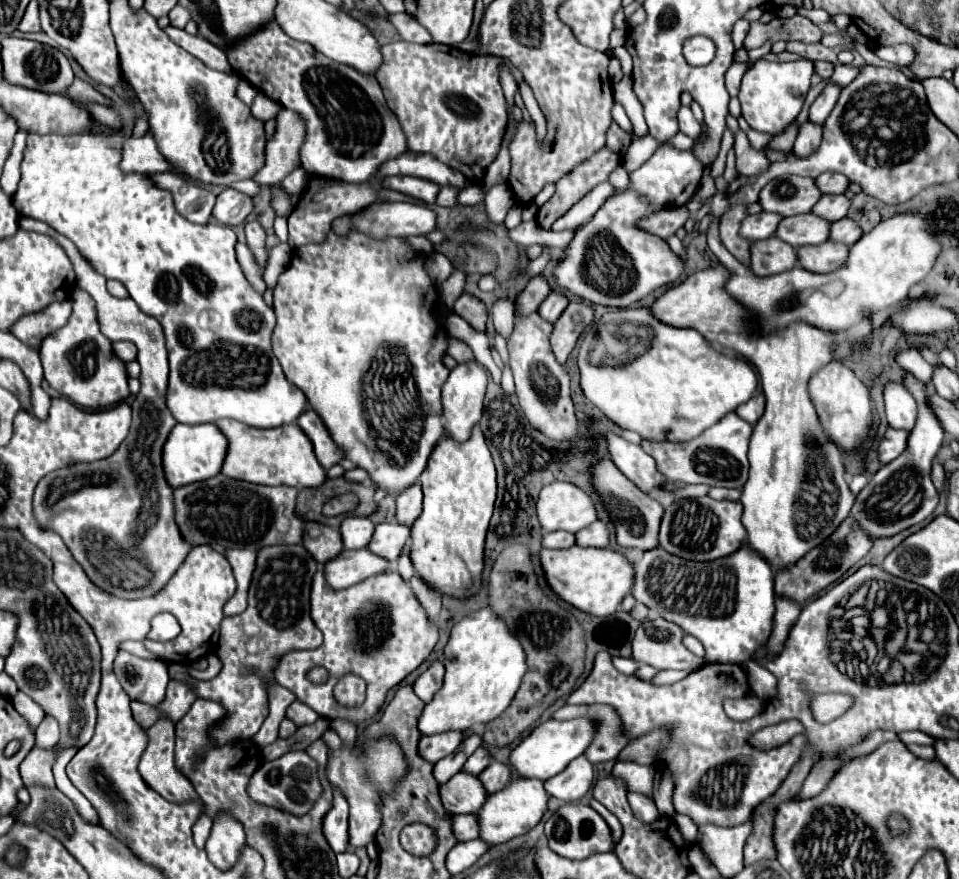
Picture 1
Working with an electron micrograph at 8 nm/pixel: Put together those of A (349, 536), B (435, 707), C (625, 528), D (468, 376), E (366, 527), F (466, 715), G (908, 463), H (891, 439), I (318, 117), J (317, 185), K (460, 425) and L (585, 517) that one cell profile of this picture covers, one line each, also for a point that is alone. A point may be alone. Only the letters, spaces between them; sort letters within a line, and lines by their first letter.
A E
B F
C
D K
G
H
I
J
L

